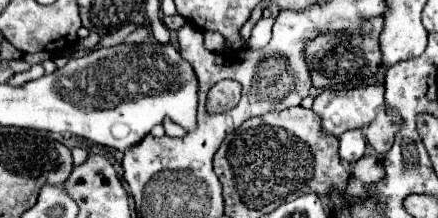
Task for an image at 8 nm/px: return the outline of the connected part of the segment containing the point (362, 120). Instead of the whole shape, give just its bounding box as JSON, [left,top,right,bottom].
[312,82,384,136]

